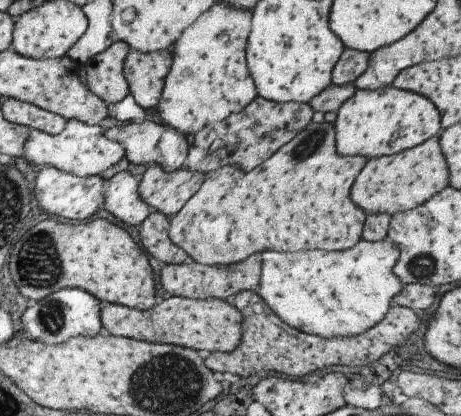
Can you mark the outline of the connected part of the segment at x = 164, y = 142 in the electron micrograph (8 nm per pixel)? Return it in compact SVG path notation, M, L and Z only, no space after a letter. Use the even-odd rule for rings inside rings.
M146 120L135 124L135 121L123 126L116 126L104 132L104 135L115 142L118 142L125 151L125 158L133 164L158 164L166 173L173 172L184 167L188 144L185 135L174 128L168 127L165 123L156 124Z

